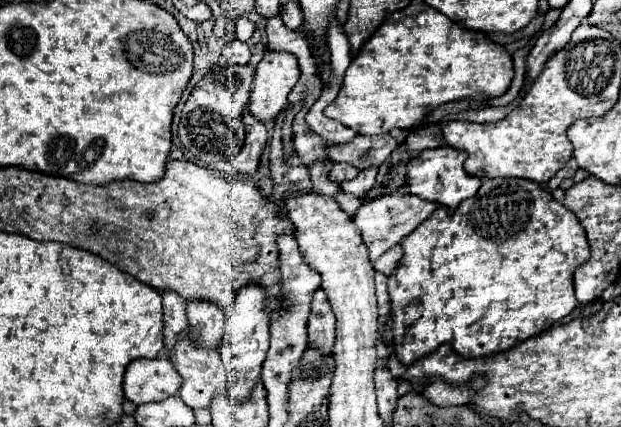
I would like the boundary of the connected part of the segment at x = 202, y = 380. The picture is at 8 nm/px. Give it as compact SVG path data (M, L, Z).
M186 333L170 351L170 361L174 363L174 367L178 369L178 373L182 375L184 383L182 389L178 391L180 399L190 407L190 409L202 409L202 407L210 407L210 401L216 395L226 393L226 373L222 367L222 359L218 355L218 349L202 349L198 345L192 343L190 335Z

